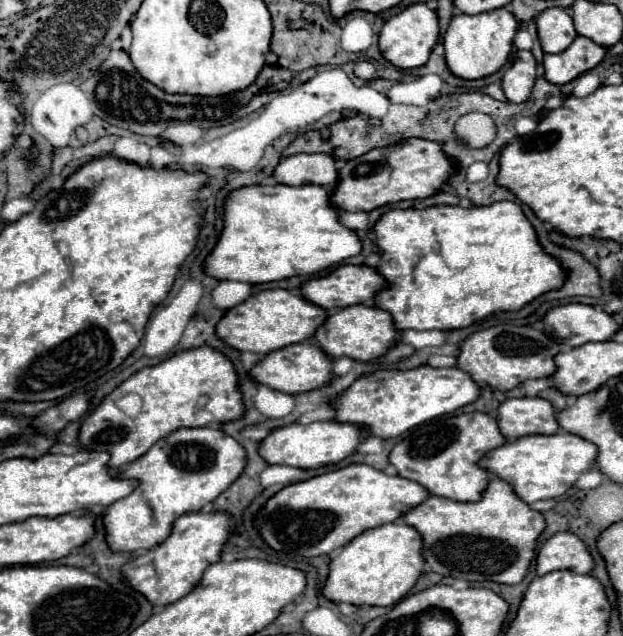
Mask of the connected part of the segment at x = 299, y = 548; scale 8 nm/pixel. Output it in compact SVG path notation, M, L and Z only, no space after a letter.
M349 464L277 492L263 508L257 528L261 528L263 540L273 550L287 552L289 556L311 558L343 548L365 530L399 520L429 496L429 490L413 480L389 476L367 464Z

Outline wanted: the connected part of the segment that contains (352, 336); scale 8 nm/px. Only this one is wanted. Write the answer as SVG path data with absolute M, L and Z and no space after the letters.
M357 304L331 314L325 320L325 324L317 330L315 340L331 358L349 356L359 362L369 362L369 360L381 358L389 348L393 348L399 342L399 334L401 332L395 328L395 322L387 310Z

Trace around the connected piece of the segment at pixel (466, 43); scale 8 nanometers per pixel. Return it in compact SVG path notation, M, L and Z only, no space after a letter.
M497 8L475 16L469 14L453 16L443 38L445 60L449 64L449 70L465 80L477 80L497 72L509 58L517 30L519 30L519 22L507 8Z

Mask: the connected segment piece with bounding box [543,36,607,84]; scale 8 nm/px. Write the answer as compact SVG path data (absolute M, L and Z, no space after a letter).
M577 36L567 50L563 50L563 52L559 52L559 54L545 54L545 60L543 60L545 78L547 78L549 82L553 82L553 84L567 84L567 82L575 80L577 76L581 76L583 72L593 70L593 68L603 60L605 52L607 52L607 50L605 50L603 46L599 46L599 44L595 44L593 40L589 40L589 38L585 38L585 36Z

